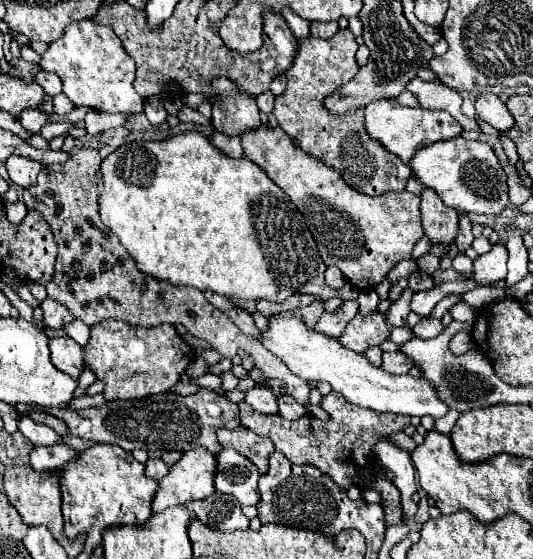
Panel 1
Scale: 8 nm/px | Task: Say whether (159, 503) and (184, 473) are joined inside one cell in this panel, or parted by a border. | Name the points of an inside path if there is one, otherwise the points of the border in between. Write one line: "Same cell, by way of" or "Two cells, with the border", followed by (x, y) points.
Same cell, by way of (169, 487)

